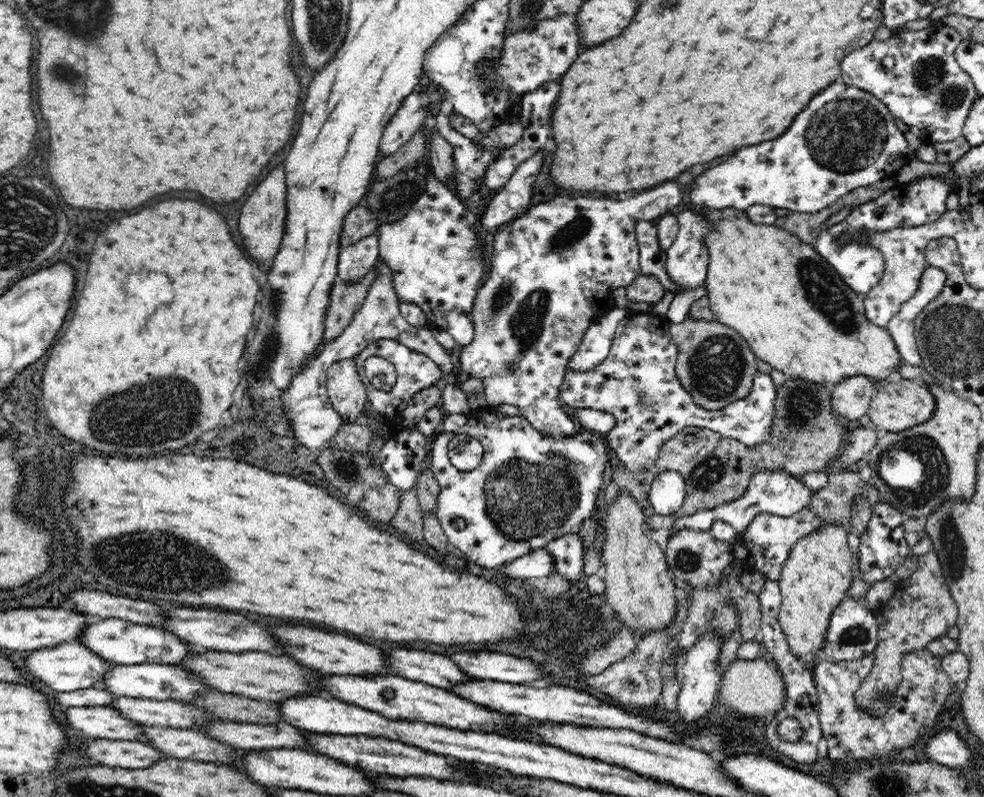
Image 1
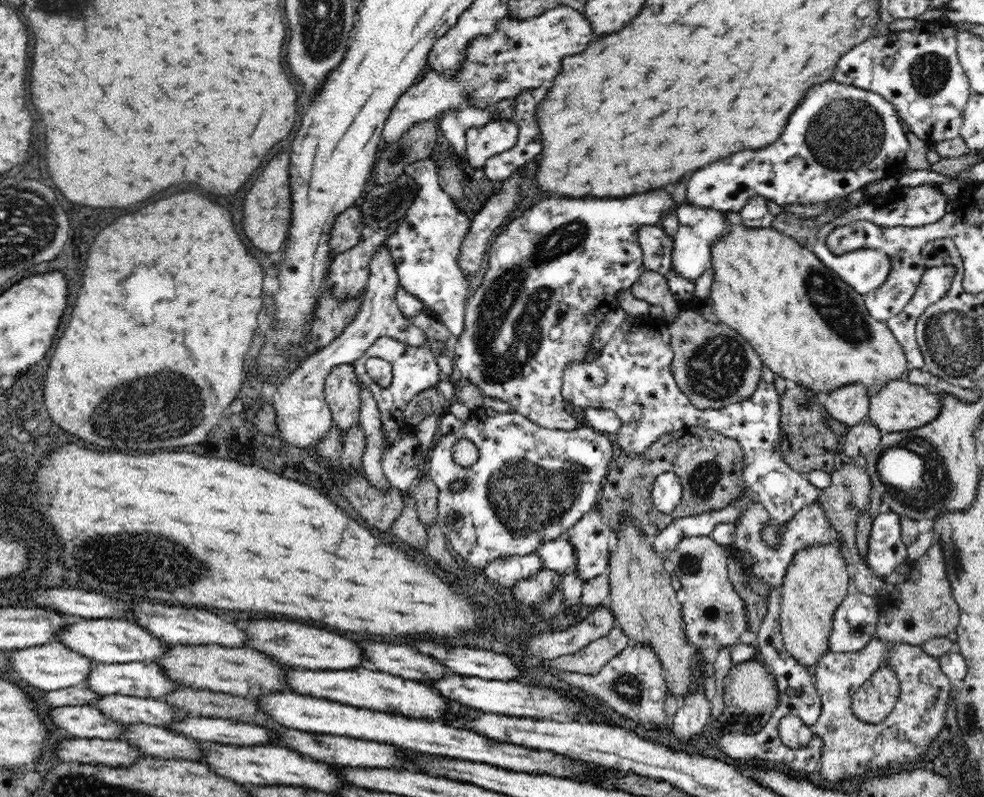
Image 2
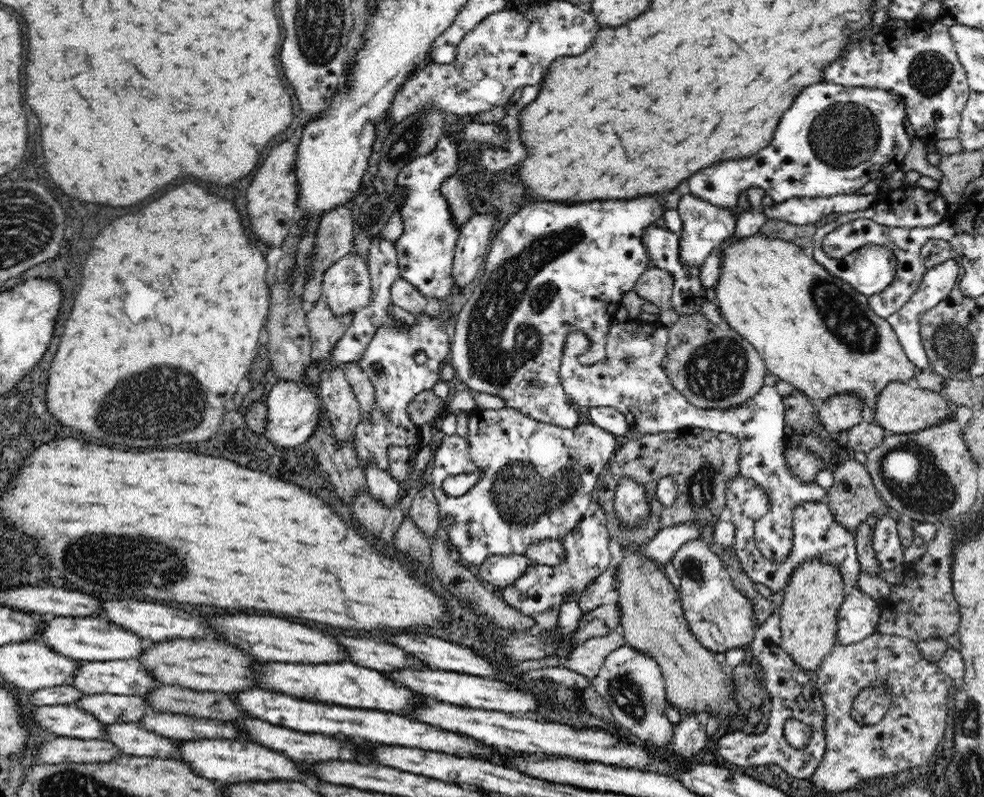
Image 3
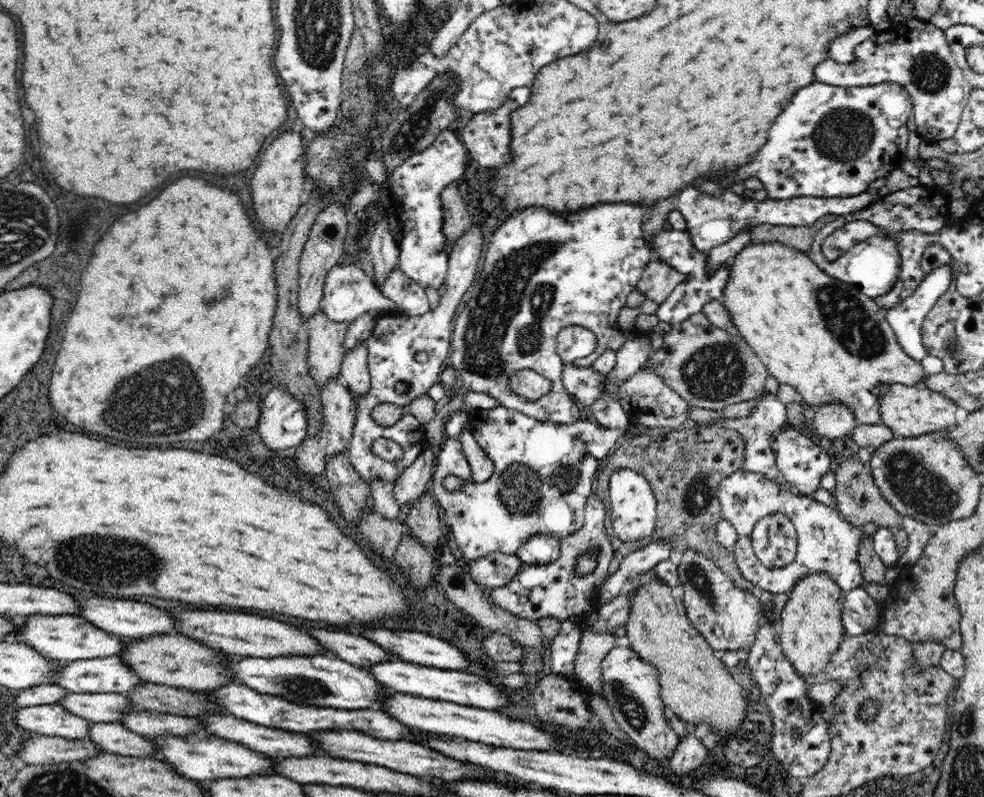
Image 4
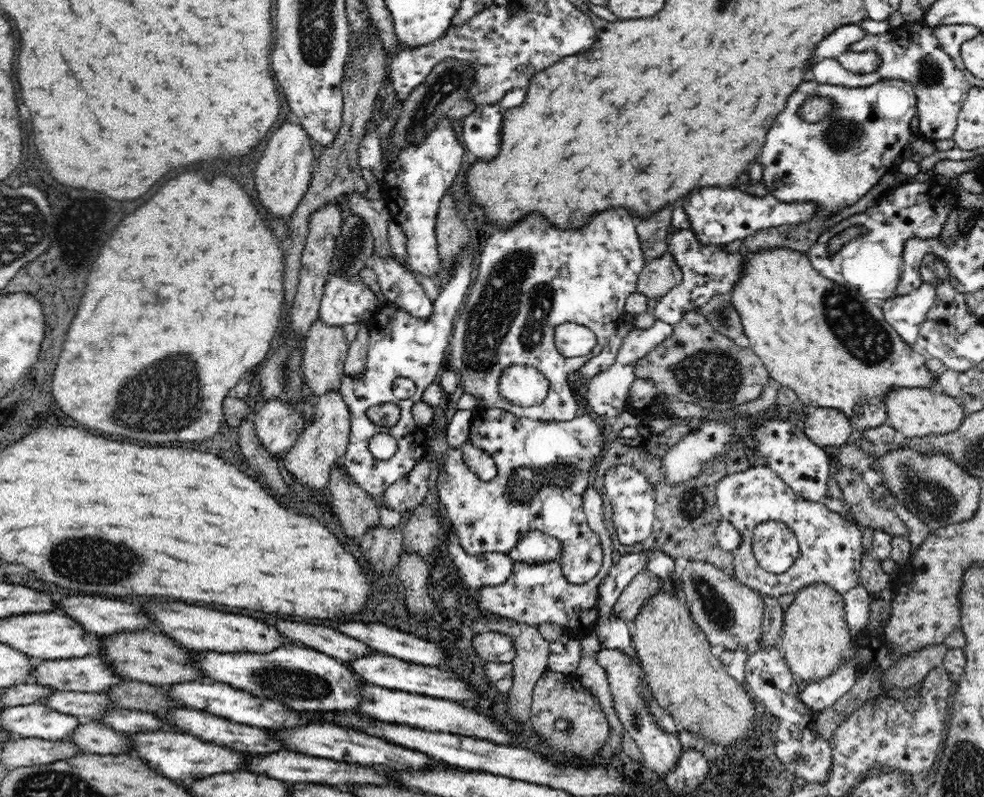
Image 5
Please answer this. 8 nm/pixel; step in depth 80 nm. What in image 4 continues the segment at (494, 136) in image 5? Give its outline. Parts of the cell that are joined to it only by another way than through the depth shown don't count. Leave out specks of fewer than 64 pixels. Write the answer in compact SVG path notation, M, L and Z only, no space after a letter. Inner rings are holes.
M531 87L515 88L500 108L474 114L460 133L469 158L479 162L484 169L492 169L510 162L510 152L508 152L510 150L510 114L524 106L530 100L530 94L532 94Z

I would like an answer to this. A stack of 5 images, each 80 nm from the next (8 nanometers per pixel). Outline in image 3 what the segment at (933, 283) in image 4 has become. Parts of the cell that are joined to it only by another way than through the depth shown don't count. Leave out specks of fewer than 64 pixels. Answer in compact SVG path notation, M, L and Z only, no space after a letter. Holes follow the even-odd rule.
M950 259L927 270L922 270L919 287L914 290L910 301L906 302L906 305L902 306L902 309L898 310L892 317L886 319L897 334L904 353L910 359L910 362L919 370L926 371L929 368L929 360L924 351L924 347L922 347L922 338L919 333L922 316L924 316L928 310L938 306L944 298L948 297L948 294L950 294L954 286L958 283L961 274L961 268L955 259Z

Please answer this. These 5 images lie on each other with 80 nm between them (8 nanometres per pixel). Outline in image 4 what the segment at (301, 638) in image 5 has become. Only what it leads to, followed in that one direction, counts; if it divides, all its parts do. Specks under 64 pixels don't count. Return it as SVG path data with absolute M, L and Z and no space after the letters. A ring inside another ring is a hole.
M308 630L327 652L338 659L349 662L357 667L372 666L388 660L397 660L394 653L378 646L372 640L362 636L352 636L346 632L328 632L328 630Z

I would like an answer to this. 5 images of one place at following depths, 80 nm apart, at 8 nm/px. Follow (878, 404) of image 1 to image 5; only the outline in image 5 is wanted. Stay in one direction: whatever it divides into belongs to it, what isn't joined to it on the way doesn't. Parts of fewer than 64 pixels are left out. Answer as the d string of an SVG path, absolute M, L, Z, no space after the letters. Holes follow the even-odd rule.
M926 387L892 389L885 396L885 405L890 426L906 438L951 433L965 420L964 408L959 400Z

